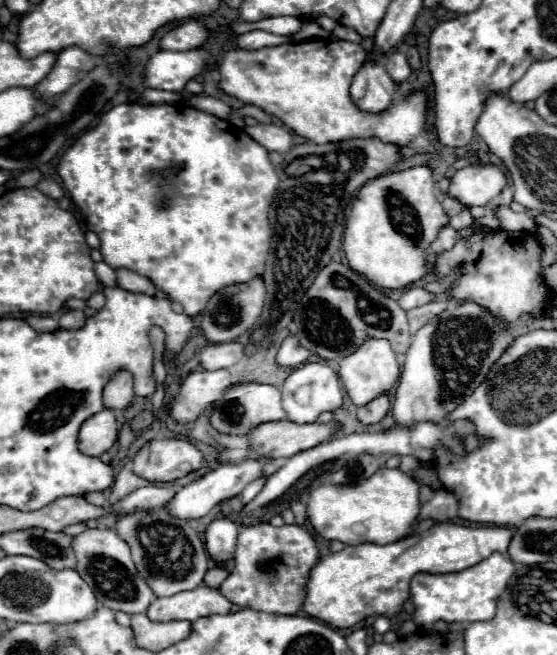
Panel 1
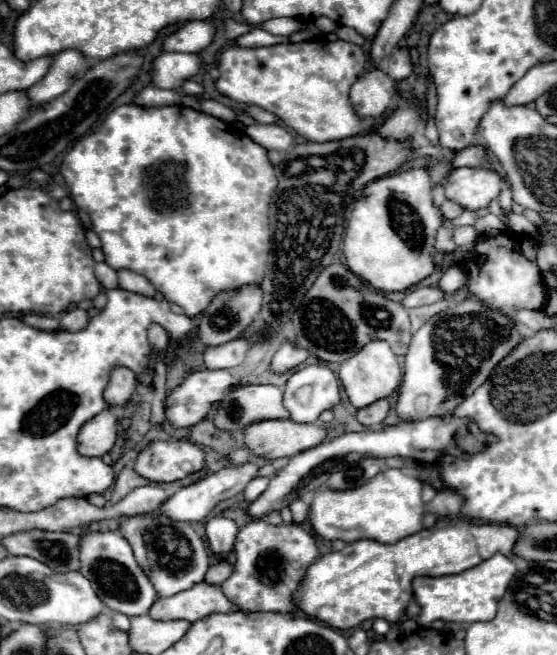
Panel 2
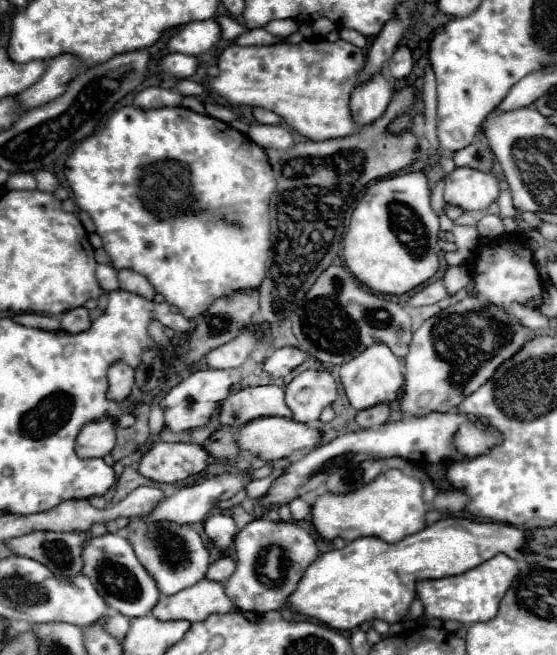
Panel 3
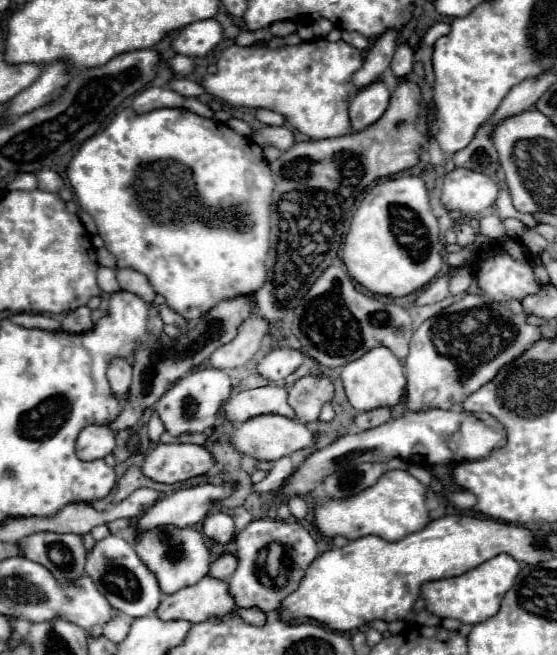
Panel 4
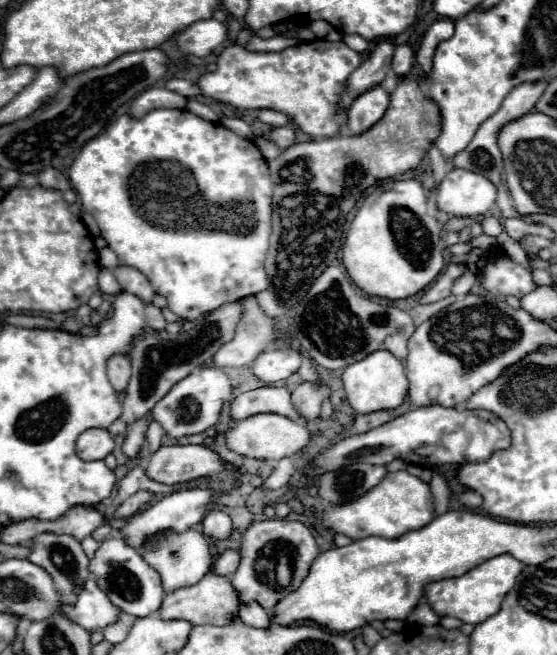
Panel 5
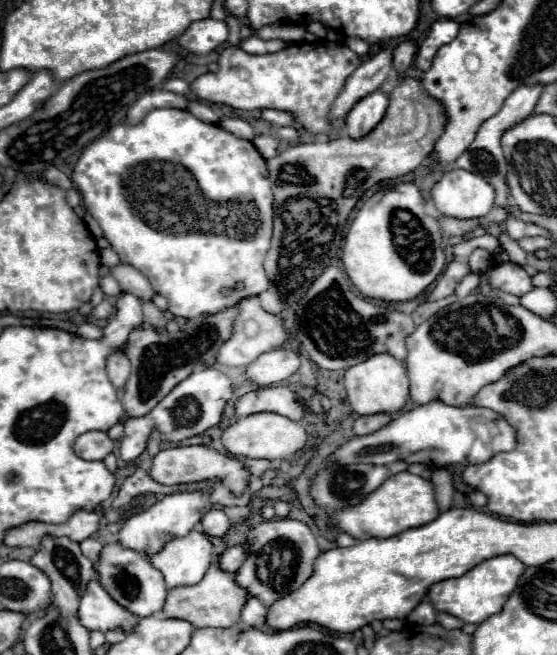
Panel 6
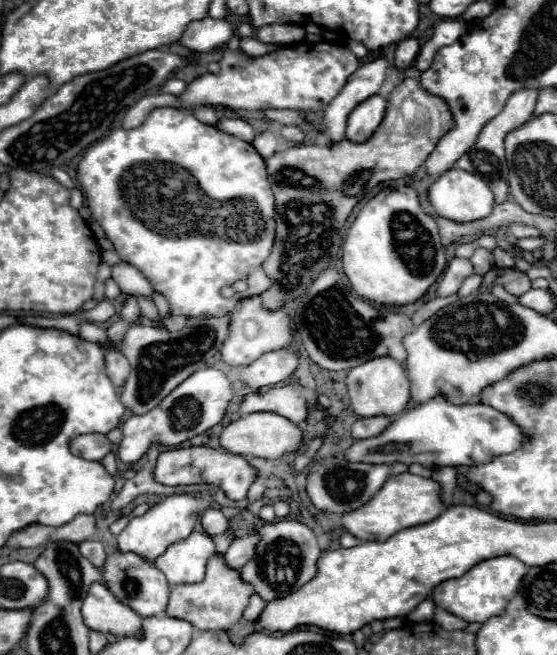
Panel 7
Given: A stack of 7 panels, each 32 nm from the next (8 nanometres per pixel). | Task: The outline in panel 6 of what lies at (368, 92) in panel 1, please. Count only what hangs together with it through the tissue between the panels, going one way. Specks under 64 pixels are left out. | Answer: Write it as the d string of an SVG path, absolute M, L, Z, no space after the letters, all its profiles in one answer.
M372 92L360 102L356 102L356 106L346 116L348 136L354 140L368 136L368 132L372 132L372 128L376 128L376 124L382 120L386 108L388 96L384 96L382 92Z

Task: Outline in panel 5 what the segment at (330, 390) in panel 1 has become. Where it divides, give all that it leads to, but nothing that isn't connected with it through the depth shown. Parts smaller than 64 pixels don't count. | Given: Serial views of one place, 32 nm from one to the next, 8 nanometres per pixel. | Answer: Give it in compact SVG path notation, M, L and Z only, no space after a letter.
M304 382L292 390L292 402L304 418L316 418L320 416L320 404L328 394L330 390L326 386Z

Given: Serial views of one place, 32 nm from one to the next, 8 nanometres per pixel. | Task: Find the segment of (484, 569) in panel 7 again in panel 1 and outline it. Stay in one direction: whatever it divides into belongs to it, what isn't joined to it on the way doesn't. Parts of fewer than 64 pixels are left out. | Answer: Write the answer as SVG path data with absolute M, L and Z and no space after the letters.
M494 552L490 558L482 560L480 564L466 568L464 572L454 574L416 574L410 582L412 602L416 606L414 622L422 630L430 630L436 620L444 622L478 622L478 620L492 620L496 614L496 602L502 596L508 580L516 572L514 562Z

